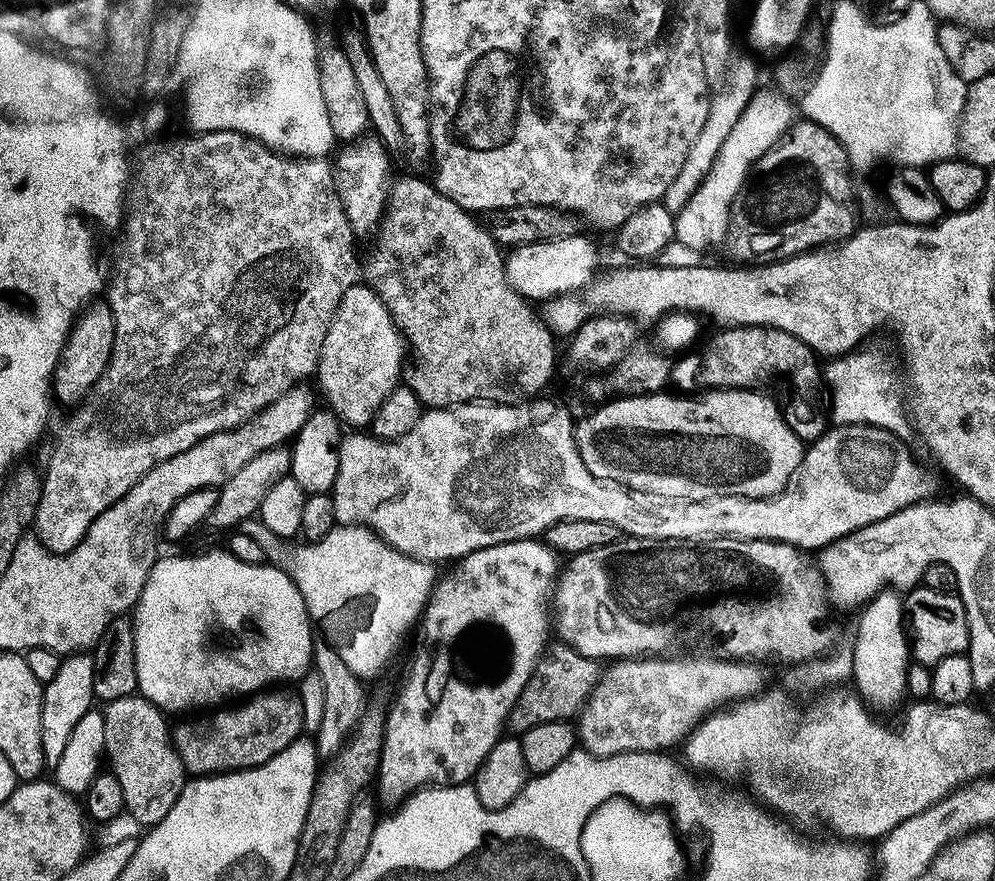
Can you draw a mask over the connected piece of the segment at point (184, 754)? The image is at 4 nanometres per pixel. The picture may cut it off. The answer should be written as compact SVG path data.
M276 686L271 690L261 690L231 706L220 706L207 714L197 715L200 716L197 720L184 720L177 728L175 725L170 732L170 744L176 747L174 755L185 773L193 777L215 776L222 772L240 772L243 768L257 768L262 766L262 762L274 758L274 754L286 750L290 742L301 739L305 731L302 702L296 690L287 692L284 688L287 687Z

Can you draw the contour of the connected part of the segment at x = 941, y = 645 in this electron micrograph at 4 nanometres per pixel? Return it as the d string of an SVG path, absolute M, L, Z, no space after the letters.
M917 586L903 597L904 623L910 641L911 659L915 663L917 660L920 664L935 666L938 662L942 662L942 658L967 653L970 642L968 615L959 595L951 591L939 592L936 588L924 587Z

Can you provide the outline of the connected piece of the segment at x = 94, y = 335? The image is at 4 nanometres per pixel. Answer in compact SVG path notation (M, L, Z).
M93 302L76 317L68 340L60 352L54 377L54 396L57 401L76 406L87 397L93 386L108 369L114 350L114 314L106 302Z

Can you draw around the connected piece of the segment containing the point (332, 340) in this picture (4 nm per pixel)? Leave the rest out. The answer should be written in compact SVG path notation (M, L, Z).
M358 282L346 290L339 303L338 310L331 320L330 329L322 342L322 354L319 356L317 377L326 392L330 402L329 407L345 423L352 423L353 427L364 428L371 425L381 405L399 385L406 360L406 346L399 329L392 320L392 315L386 310L385 303L367 284Z

